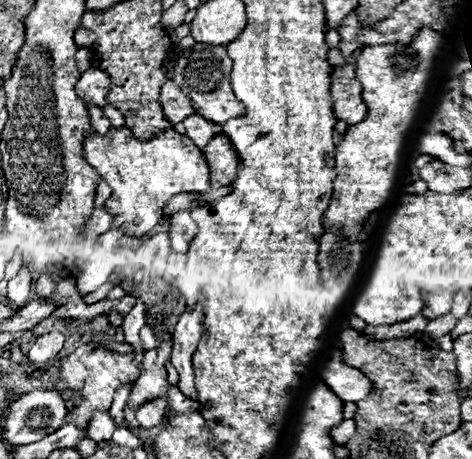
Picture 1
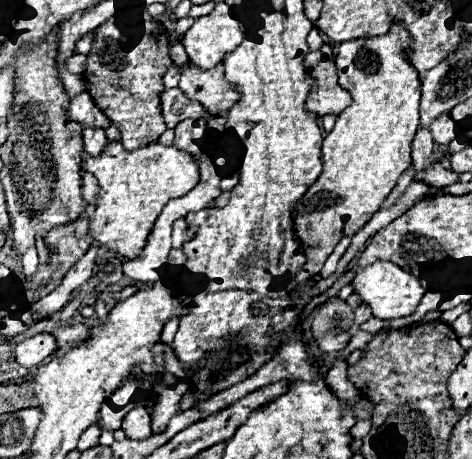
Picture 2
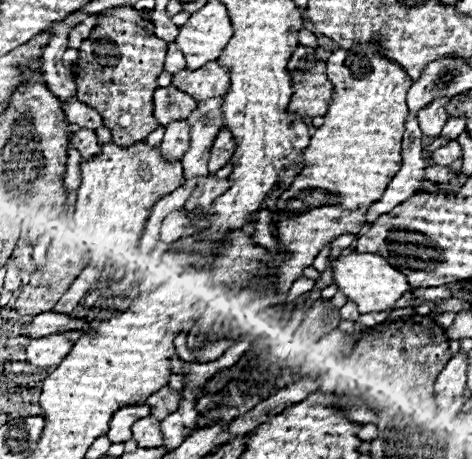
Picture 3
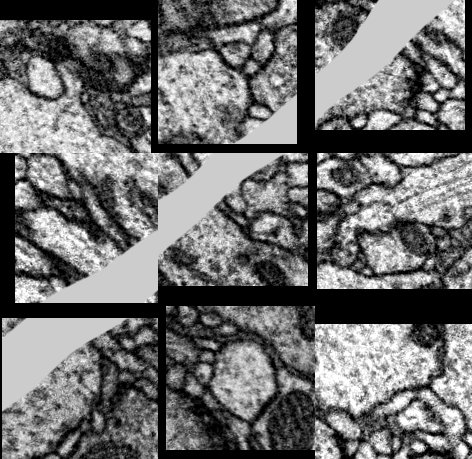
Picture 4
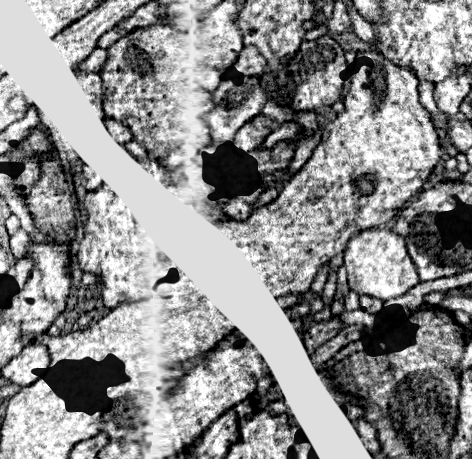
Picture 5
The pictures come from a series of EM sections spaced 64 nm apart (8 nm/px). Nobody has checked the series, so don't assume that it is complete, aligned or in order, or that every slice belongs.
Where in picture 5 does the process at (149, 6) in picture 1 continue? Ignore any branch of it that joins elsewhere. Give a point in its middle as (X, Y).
(144, 84)

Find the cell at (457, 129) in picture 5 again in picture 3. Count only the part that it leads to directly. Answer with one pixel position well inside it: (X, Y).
(445, 156)

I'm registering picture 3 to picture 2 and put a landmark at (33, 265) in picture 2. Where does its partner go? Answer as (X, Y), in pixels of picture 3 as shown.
(44, 269)

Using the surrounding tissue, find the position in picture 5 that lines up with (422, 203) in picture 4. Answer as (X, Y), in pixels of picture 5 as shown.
(289, 36)

